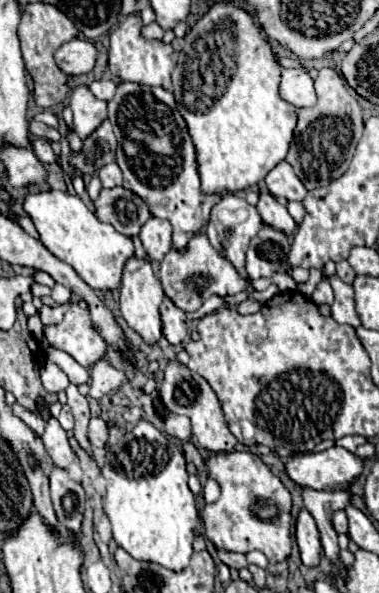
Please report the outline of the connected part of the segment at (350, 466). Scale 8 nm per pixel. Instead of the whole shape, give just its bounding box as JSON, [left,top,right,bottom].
[285,447,363,489]

